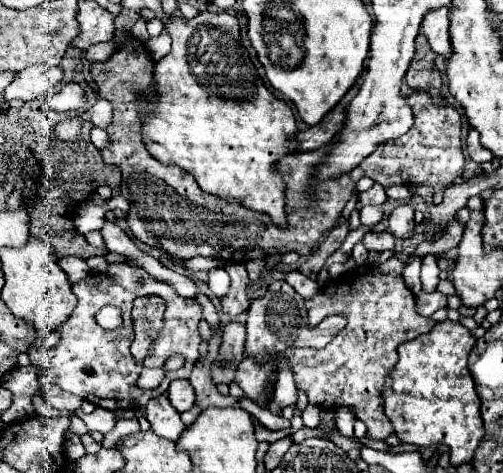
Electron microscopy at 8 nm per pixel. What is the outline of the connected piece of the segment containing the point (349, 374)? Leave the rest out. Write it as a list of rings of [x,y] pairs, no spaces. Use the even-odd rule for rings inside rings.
[[[355,267],[339,279],[325,283],[319,295],[305,301],[305,307],[311,327],[319,325],[329,315],[343,315],[347,325],[323,349],[285,349],[281,355],[275,355],[275,359],[265,363],[257,363],[245,355],[235,371],[237,385],[259,407],[267,407],[269,389],[277,379],[279,363],[287,359],[297,389],[307,395],[311,405],[319,405],[325,411],[351,407],[357,419],[367,425],[367,437],[385,441],[395,431],[385,415],[381,387],[397,363],[397,347],[403,341],[431,331],[435,321],[417,315],[415,295],[407,289],[399,273],[379,273],[373,267]]]

